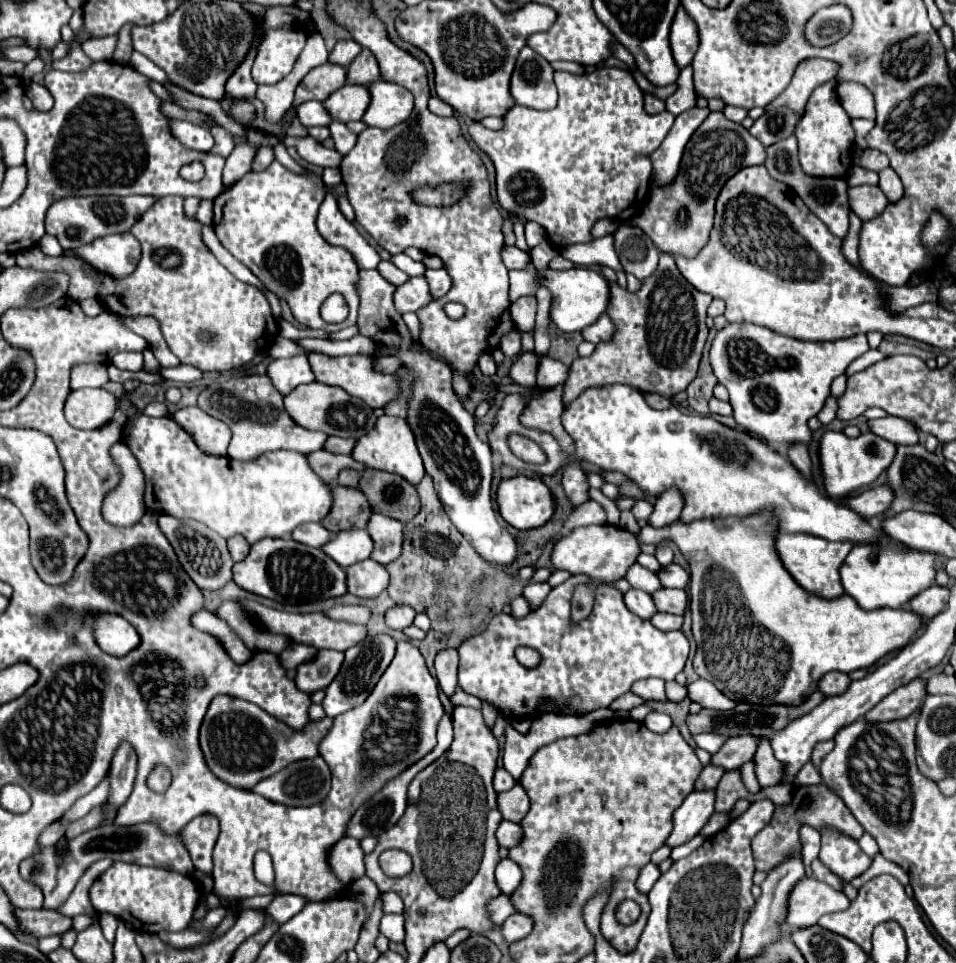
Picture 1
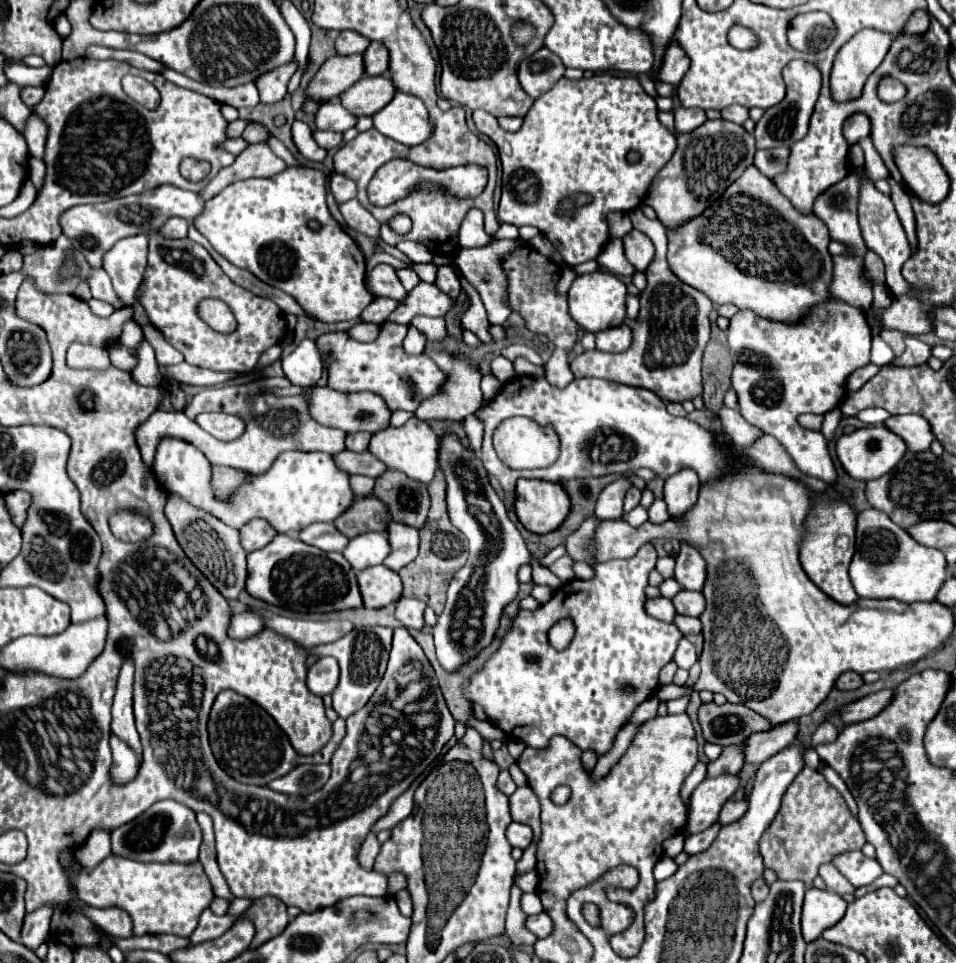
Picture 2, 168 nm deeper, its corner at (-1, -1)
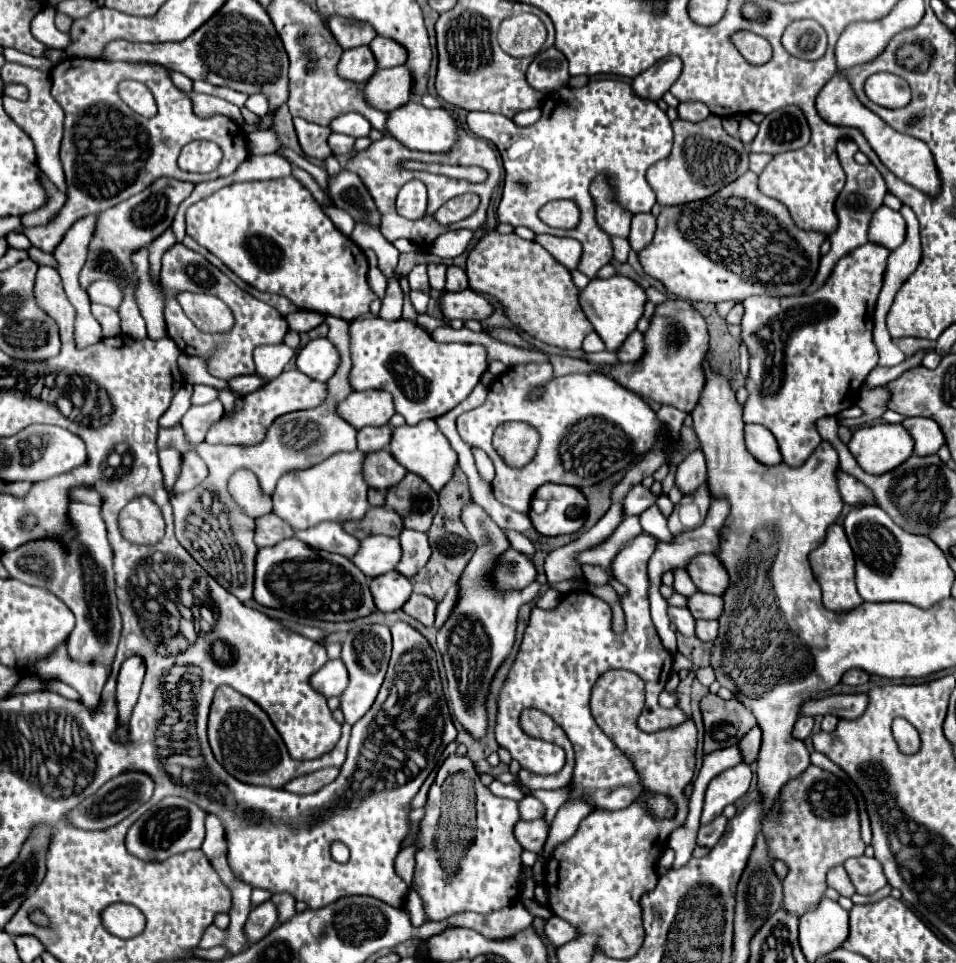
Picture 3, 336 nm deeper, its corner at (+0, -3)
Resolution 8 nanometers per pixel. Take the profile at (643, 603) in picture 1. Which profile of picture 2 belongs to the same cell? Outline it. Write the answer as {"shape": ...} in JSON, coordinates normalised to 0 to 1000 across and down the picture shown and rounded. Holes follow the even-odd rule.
{"shape":[[[696,620],[675,624],[675,634],[677,634],[677,639],[681,639],[689,645],[698,645],[698,647],[702,647],[706,641],[704,626],[702,626],[702,622],[696,622]]]}

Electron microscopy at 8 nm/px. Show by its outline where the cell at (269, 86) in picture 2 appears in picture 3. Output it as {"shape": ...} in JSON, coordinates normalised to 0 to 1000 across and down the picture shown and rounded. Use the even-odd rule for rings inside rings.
{"shape":[[[262,99],[259,105],[257,105],[257,111],[259,111],[266,119],[270,119],[270,121],[274,121],[274,119],[280,117],[280,105],[278,105],[278,101],[274,101],[274,99]]]}

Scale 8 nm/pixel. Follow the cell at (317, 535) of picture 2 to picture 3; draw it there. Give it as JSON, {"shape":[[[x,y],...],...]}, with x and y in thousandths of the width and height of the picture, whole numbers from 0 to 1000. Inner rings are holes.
{"shape":[[[335,543],[331,547],[310,551],[310,558],[328,570],[354,574],[364,580],[368,580],[377,570],[377,562],[362,553],[356,543]]]}

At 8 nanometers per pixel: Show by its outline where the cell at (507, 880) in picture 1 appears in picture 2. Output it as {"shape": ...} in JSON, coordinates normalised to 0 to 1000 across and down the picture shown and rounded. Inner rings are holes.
{"shape":[[[553,904],[553,907],[539,907],[539,915],[537,915],[545,925],[560,925],[562,923],[562,917],[564,917],[564,911],[560,904]]]}

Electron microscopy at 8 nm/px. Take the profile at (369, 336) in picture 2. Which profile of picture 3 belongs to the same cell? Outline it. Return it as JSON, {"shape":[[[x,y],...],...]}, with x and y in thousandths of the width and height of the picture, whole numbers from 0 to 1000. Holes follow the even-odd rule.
{"shape":[[[494,300],[479,304],[464,304],[464,308],[460,310],[460,319],[467,331],[481,331],[481,333],[487,331],[506,333],[517,325],[517,317]]]}

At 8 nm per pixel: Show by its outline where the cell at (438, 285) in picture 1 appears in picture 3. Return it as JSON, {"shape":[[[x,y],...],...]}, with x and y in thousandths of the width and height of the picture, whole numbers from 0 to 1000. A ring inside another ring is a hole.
{"shape":[[[469,277],[467,302],[485,302],[490,300],[490,286],[483,277]]]}

